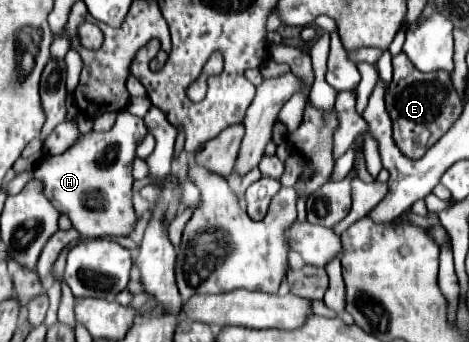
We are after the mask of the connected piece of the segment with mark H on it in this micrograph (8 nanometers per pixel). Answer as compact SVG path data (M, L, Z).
M123 109L117 113L117 121L113 129L105 133L97 133L97 131L85 133L65 153L45 155L41 163L33 169L33 179L39 179L43 183L43 193L47 195L47 199L51 199L51 203L59 209L61 215L67 215L71 219L73 229L77 229L81 237L87 237L87 239L117 237L117 235L129 235L129 231L133 231L137 217L131 203L131 185L133 185L131 165L135 159L135 147L145 135L147 135L147 127L143 119Z

